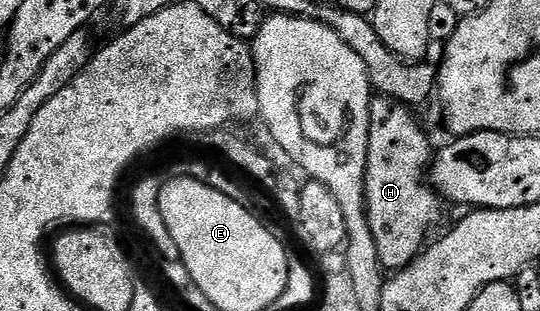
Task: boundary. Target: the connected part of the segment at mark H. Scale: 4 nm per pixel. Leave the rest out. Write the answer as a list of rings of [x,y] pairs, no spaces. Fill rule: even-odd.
[[[376,96],[370,104],[366,208],[374,244],[378,247],[378,260],[388,272],[406,269],[420,255],[429,241],[428,233],[439,224],[444,214],[445,203],[435,189],[426,184],[434,145],[412,114],[415,114],[413,107],[393,98]]]

